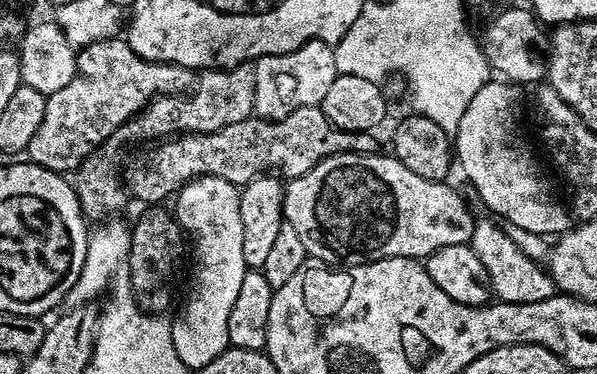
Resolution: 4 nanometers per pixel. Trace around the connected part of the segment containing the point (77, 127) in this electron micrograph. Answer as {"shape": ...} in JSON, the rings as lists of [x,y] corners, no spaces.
{"shape":[[[120,36],[107,38],[106,40],[98,40],[89,46],[81,46],[76,56],[76,75],[74,76],[74,80],[70,80],[70,84],[66,84],[66,88],[58,88],[58,92],[54,92],[46,97],[46,116],[42,116],[42,124],[38,124],[38,132],[34,132],[34,140],[30,140],[26,151],[27,161],[31,163],[31,165],[46,168],[49,172],[75,172],[79,170],[80,165],[82,165],[118,127],[132,119],[135,114],[139,114],[152,99],[161,96],[183,96],[196,89],[197,77],[197,71],[191,70],[187,64],[175,66],[173,62],[146,61],[142,56],[138,56],[138,52],[134,52],[134,48],[130,48],[127,40]]]}

